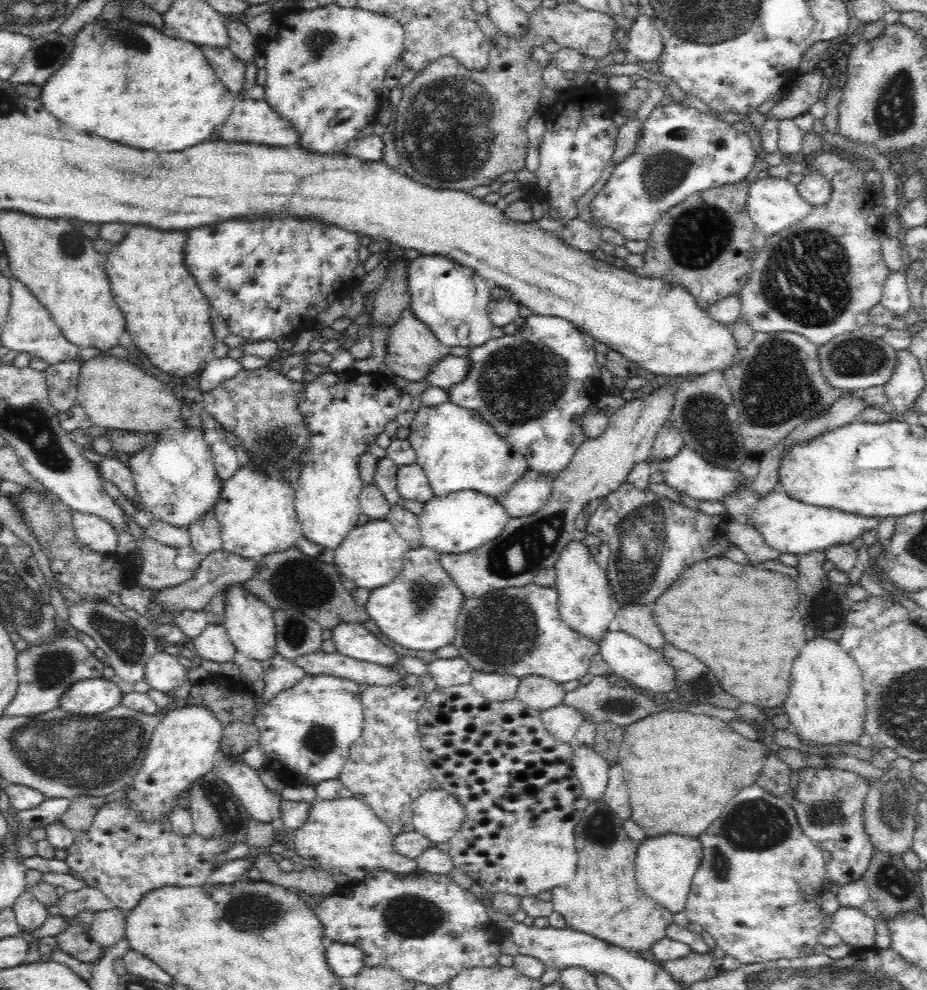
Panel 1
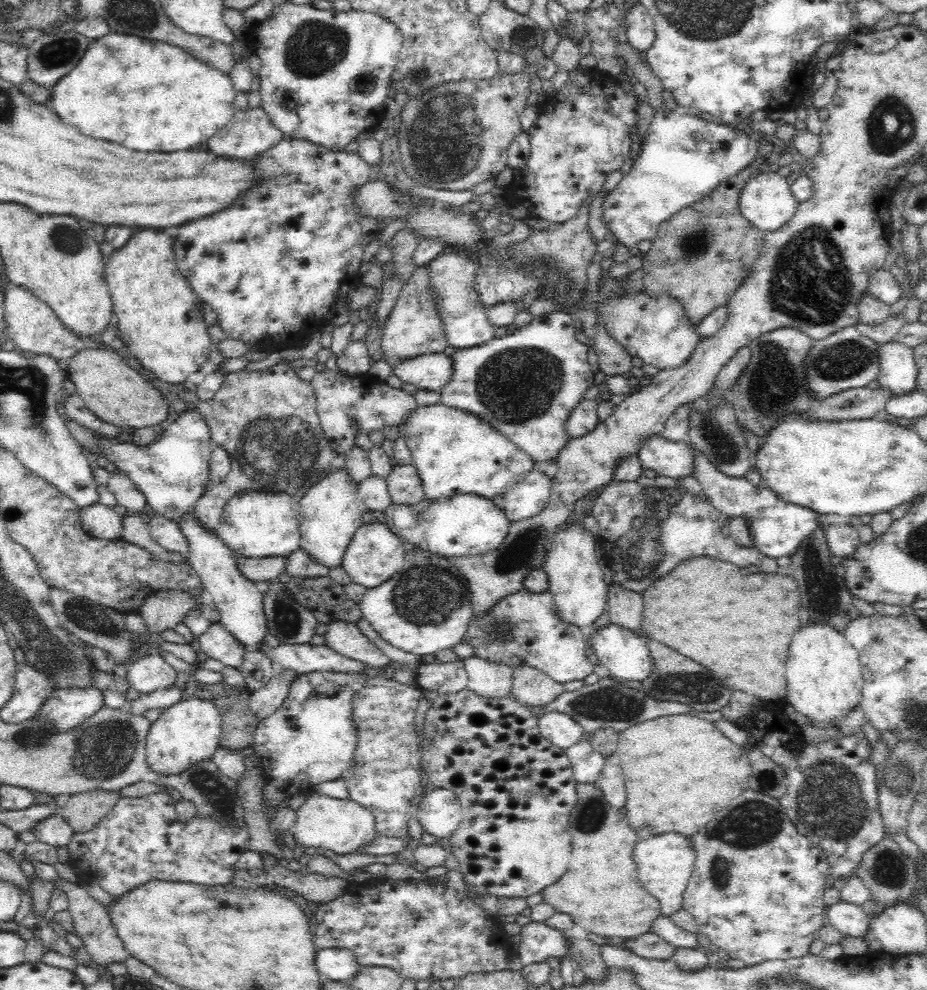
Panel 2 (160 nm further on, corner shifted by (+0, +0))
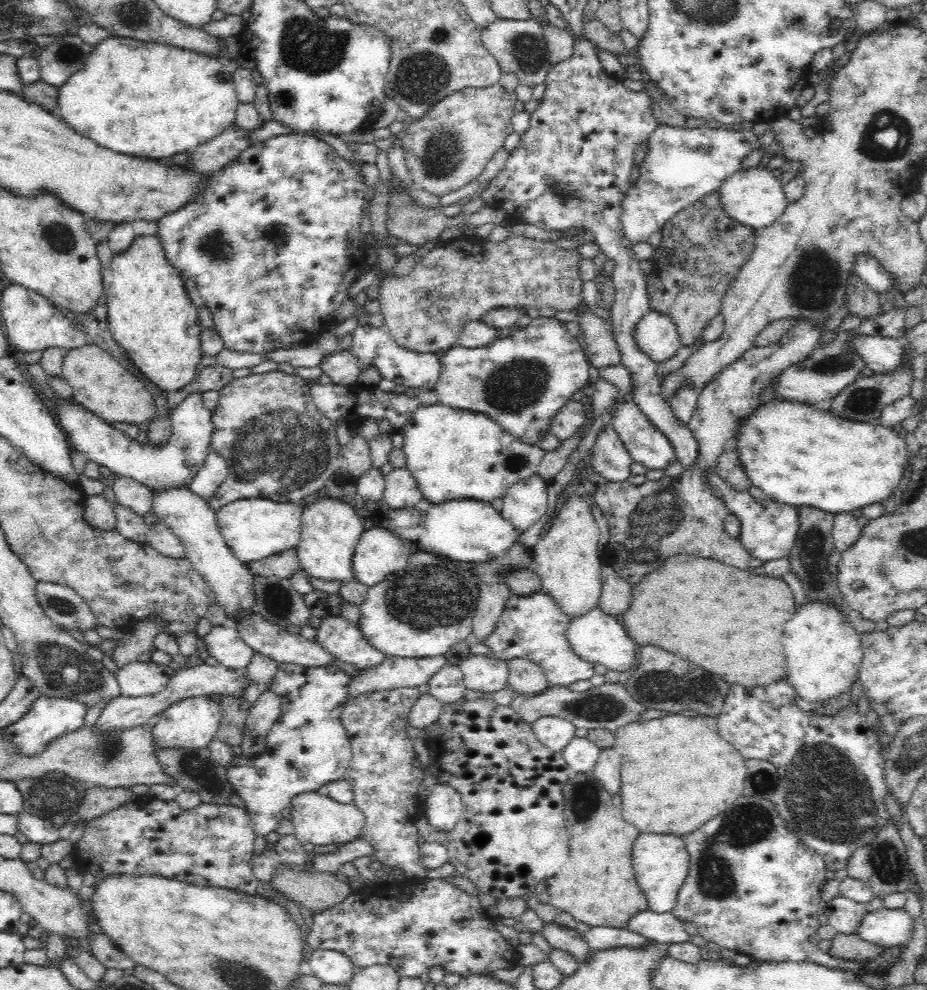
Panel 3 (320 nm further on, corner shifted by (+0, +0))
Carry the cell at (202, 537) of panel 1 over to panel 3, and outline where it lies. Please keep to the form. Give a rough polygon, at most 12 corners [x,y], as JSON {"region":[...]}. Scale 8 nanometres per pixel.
{"region":[[233,379],[212,413],[207,499],[300,503],[344,466],[308,382]]}

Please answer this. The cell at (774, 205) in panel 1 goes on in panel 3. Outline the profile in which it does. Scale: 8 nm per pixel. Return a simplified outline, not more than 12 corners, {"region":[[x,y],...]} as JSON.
{"region":[[766,167],[741,168],[716,190],[728,218],[756,231],[789,204]]}

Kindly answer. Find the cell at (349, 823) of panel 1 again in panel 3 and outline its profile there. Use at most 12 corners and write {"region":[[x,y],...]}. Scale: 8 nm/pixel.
{"region":[[317,791],[290,801],[293,834],[308,847],[361,834],[364,815]]}

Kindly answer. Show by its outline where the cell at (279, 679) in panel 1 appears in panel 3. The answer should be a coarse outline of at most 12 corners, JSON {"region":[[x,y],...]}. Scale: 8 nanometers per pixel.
{"region":[[266,688],[251,706],[239,744],[246,759],[264,756],[280,697]]}

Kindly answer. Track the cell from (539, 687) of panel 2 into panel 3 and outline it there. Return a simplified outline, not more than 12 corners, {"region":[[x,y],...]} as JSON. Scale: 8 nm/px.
{"region":[[509,658],[507,684],[532,696],[550,684],[544,671],[524,658]]}

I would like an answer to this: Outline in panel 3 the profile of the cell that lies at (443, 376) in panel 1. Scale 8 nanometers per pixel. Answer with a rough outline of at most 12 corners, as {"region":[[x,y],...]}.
{"region":[[358,325],[347,350],[381,379],[433,391],[439,355],[402,348],[385,327]]}

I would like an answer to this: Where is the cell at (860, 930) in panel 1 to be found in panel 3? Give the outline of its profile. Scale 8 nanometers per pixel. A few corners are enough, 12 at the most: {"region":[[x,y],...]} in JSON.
{"region":[[843,895],[821,911],[824,924],[841,934],[857,932],[867,914]]}

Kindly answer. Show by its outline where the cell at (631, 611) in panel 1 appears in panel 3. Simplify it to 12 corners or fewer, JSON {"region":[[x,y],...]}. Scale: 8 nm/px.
{"region":[[603,561],[599,607],[617,618],[628,608],[632,590]]}

